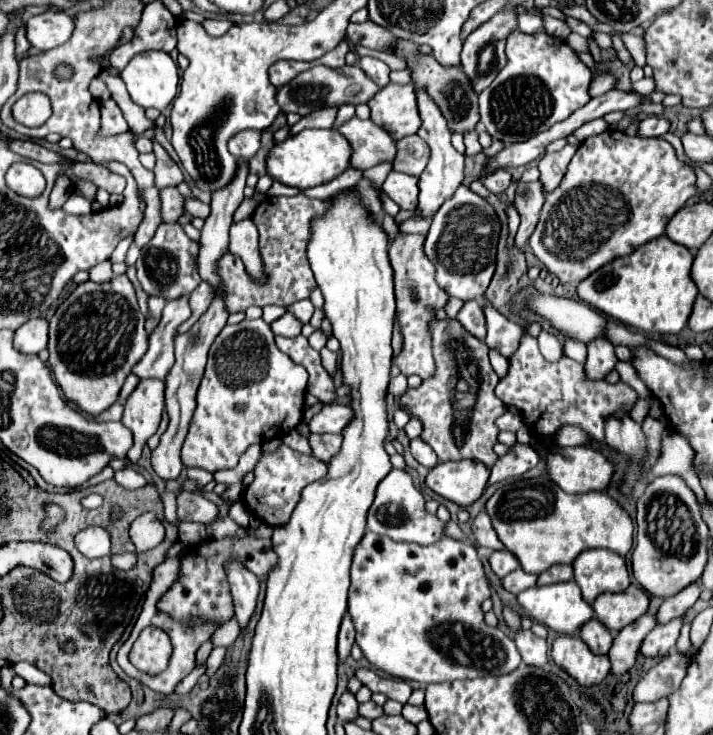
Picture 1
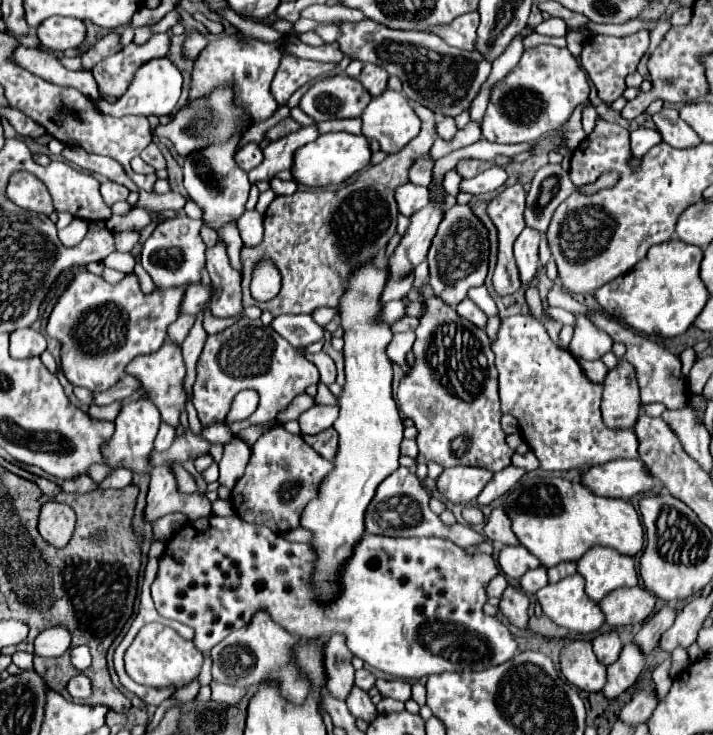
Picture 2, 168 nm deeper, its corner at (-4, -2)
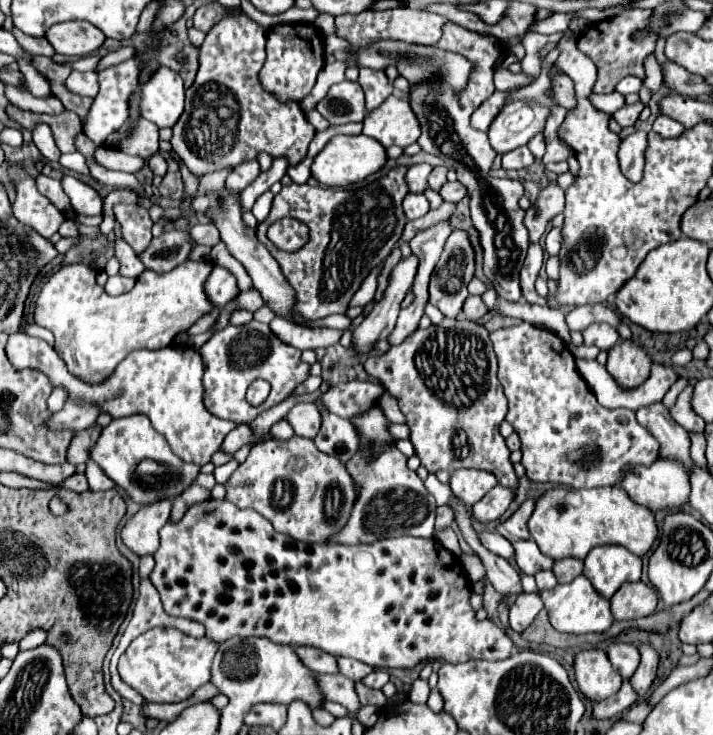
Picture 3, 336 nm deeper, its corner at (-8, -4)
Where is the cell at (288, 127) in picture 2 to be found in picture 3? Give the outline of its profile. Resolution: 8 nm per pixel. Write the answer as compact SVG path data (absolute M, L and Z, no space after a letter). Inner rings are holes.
M241 6L225 14L205 36L205 42L199 50L199 72L193 86L187 90L185 112L179 122L173 126L171 146L173 152L187 164L189 172L197 178L223 170L235 168L241 162L255 160L259 152L269 152L271 158L287 158L289 166L299 164L307 156L309 142L315 136L315 128L305 118L301 106L293 100L281 102L275 94L267 92L259 82L259 70L265 62L265 28L253 22Z

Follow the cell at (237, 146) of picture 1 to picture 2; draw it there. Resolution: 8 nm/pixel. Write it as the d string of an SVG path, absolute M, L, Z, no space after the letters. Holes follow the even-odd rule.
M247 142L245 146L241 146L241 148L237 150L235 160L237 160L237 164L239 164L241 168L245 168L245 170L249 172L251 168L255 168L255 166L261 164L261 160L263 160L263 150L261 150L261 146L259 146L257 142Z

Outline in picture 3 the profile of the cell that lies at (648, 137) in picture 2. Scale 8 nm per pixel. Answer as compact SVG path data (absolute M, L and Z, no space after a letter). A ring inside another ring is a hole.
M633 132L629 134L617 152L621 172L631 180L639 182L643 178L643 166L645 166L645 146L647 146L647 132Z

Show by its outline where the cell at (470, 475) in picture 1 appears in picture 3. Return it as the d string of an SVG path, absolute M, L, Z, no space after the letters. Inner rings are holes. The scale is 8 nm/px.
M457 470L451 476L451 492L467 506L479 502L493 486L497 486L497 478L485 470Z

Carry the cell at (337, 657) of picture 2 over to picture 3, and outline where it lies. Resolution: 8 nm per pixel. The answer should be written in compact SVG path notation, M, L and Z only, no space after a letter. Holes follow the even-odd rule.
M295 648L295 650L297 650L297 656L301 658L301 662L305 662L305 666L315 674L339 672L335 656L325 654L323 650L317 650L317 648Z

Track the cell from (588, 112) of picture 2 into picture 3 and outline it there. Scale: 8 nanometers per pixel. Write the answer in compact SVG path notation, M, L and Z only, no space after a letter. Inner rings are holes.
M555 72L551 84L553 84L555 100L557 100L563 108L567 108L567 110L575 108L575 90L573 90L573 80L569 80L569 76L563 74L563 72Z

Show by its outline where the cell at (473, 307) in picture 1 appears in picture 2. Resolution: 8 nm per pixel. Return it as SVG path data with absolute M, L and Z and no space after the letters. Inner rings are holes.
M465 298L455 310L457 310L457 314L459 314L461 318L473 322L477 328L485 328L485 326L487 326L487 316L485 316L469 298Z

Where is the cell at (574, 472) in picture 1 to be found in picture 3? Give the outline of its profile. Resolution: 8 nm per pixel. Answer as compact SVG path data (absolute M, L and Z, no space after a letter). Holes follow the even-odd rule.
M661 458L651 466L633 468L621 482L621 488L629 494L629 498L649 510L681 510L689 504L689 474L675 458Z

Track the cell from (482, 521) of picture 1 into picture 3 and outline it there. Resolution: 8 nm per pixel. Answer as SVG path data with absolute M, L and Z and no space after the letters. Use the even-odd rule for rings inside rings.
M529 498L525 500L519 510L503 524L499 524L495 530L505 536L509 542L515 542L515 540L527 540L531 538L529 534L529 528L527 528L527 520L529 520L529 514L533 514L533 504L535 504L535 498Z

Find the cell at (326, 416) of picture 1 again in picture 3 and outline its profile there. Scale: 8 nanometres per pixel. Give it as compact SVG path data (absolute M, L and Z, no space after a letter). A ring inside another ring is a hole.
M307 402L295 404L287 412L285 420L291 424L295 434L301 436L301 438L315 438L319 428L321 428L321 414L319 414L317 406L315 404L307 404Z

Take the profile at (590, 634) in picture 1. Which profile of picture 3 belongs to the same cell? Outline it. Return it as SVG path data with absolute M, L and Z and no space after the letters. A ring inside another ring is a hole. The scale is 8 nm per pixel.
M613 642L607 648L607 656L613 664L613 668L623 676L623 678L631 678L633 672L637 670L641 656L637 654L637 648L631 644L623 644L623 642Z

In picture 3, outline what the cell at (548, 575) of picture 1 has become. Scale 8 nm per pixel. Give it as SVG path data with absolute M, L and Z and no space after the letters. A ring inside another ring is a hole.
M563 558L563 560L557 560L555 566L553 566L553 572L555 572L559 584L571 582L573 578L577 578L583 572L583 560L579 560L579 558Z

